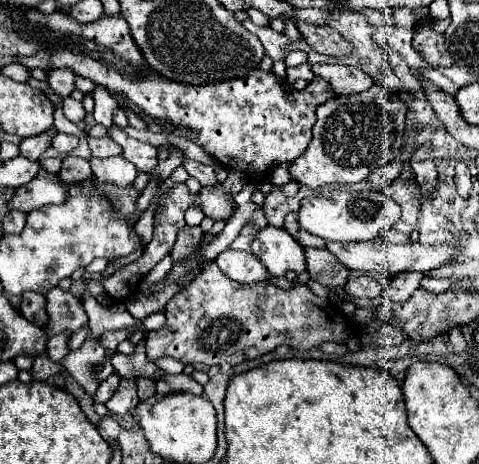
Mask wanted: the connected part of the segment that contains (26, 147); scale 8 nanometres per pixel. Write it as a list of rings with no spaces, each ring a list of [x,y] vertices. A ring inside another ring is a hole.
[[[51,127],[51,129],[43,131],[43,133],[39,133],[39,135],[31,137],[31,139],[23,139],[21,145],[19,145],[21,147],[21,155],[31,159],[31,161],[39,161],[39,155],[51,147],[51,141],[53,141],[55,133],[57,133],[57,129]]]

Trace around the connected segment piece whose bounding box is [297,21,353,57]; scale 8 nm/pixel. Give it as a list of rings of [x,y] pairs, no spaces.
[[[297,21],[299,33],[305,37],[311,49],[329,57],[349,57],[353,47],[331,27],[327,25],[311,25],[307,21]]]

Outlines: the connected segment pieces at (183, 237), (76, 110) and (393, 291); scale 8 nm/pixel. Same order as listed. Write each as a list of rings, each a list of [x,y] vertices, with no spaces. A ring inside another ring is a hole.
[[[185,225],[177,234],[177,240],[171,251],[173,263],[182,261],[194,253],[195,247],[202,242],[204,233],[199,226]]]
[[[67,97],[67,99],[63,101],[63,113],[65,113],[65,117],[67,117],[71,123],[79,123],[79,121],[85,117],[83,105],[81,105],[79,101],[71,99],[71,97]]]
[[[397,273],[385,287],[385,297],[391,301],[407,301],[423,279],[421,273]]]

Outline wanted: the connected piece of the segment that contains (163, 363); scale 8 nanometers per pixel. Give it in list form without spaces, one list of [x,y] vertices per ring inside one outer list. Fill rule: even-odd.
[[[161,357],[161,359],[157,359],[157,361],[153,361],[159,369],[163,369],[165,373],[183,373],[183,363],[179,363],[179,361],[175,361],[173,357]]]

